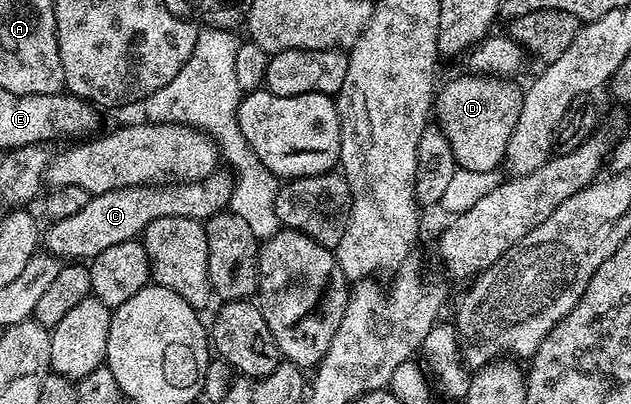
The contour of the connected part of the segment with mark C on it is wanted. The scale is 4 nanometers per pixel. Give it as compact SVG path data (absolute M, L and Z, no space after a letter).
M216 169L209 177L198 179L196 183L126 187L120 191L93 195L81 213L54 220L51 228L42 232L42 250L59 261L90 261L105 253L105 249L121 245L121 241L139 239L144 229L157 221L157 217L209 220L228 206L234 193L236 176L230 170L223 170Z

